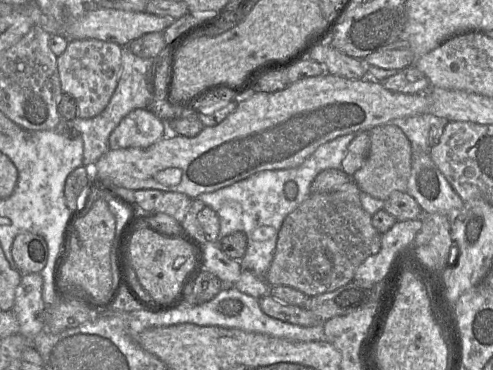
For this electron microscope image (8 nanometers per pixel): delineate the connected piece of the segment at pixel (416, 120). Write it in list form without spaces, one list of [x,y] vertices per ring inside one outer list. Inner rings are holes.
[[[429,112],[398,118],[391,121],[391,124],[398,126],[406,135],[411,143],[414,152],[423,153],[429,152],[431,149],[428,146],[428,133],[433,125],[441,123],[442,118],[439,118]]]

